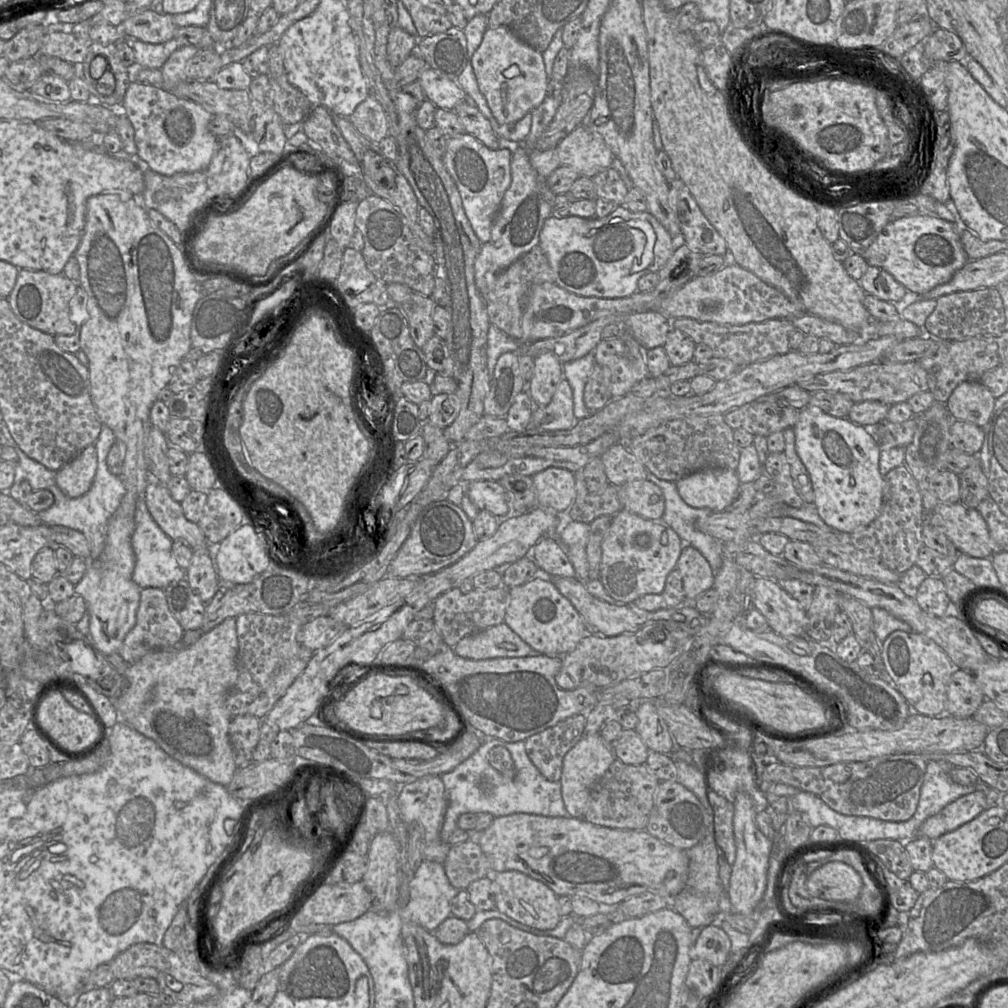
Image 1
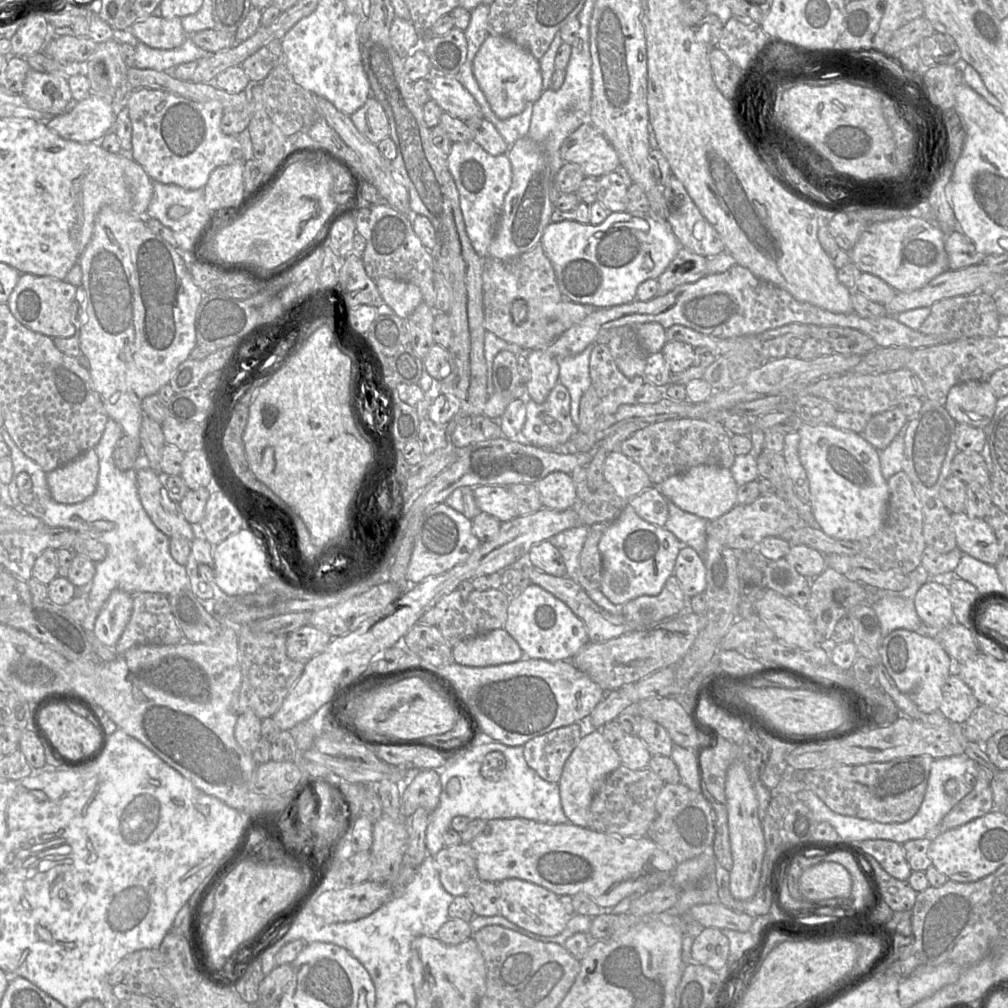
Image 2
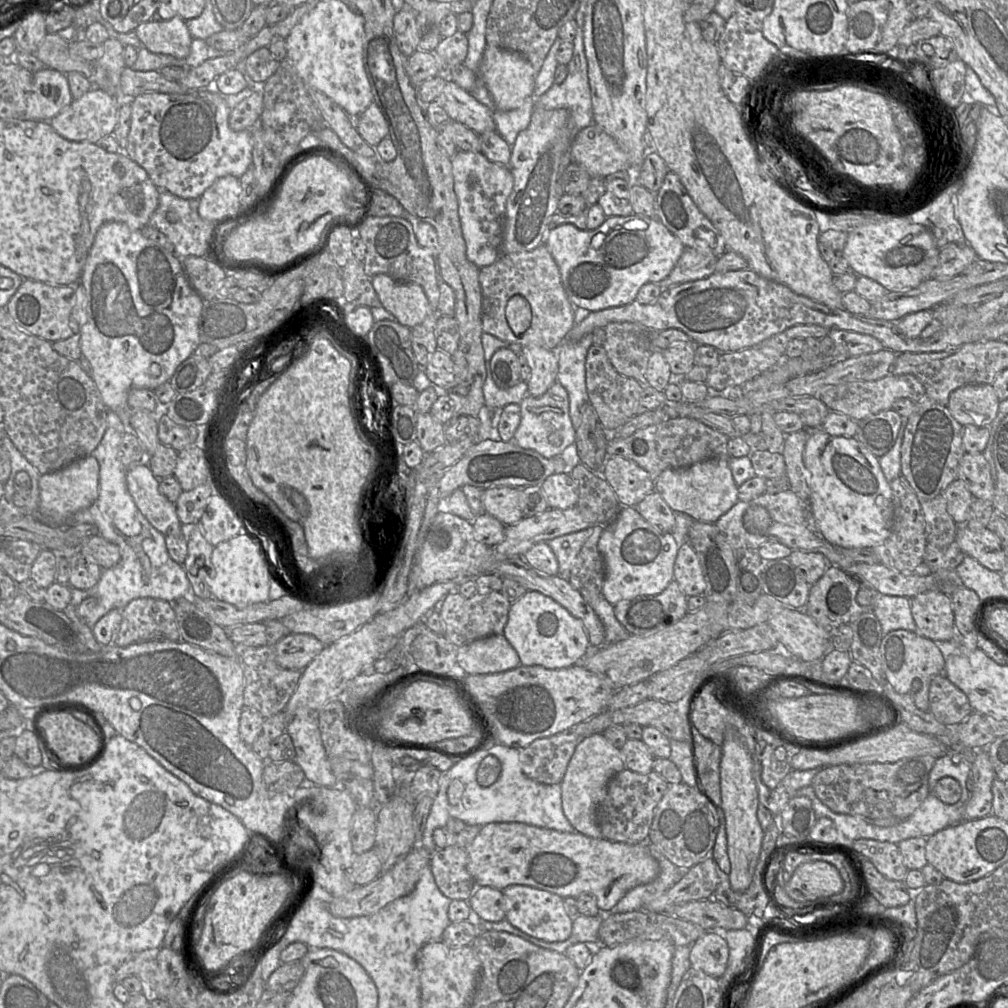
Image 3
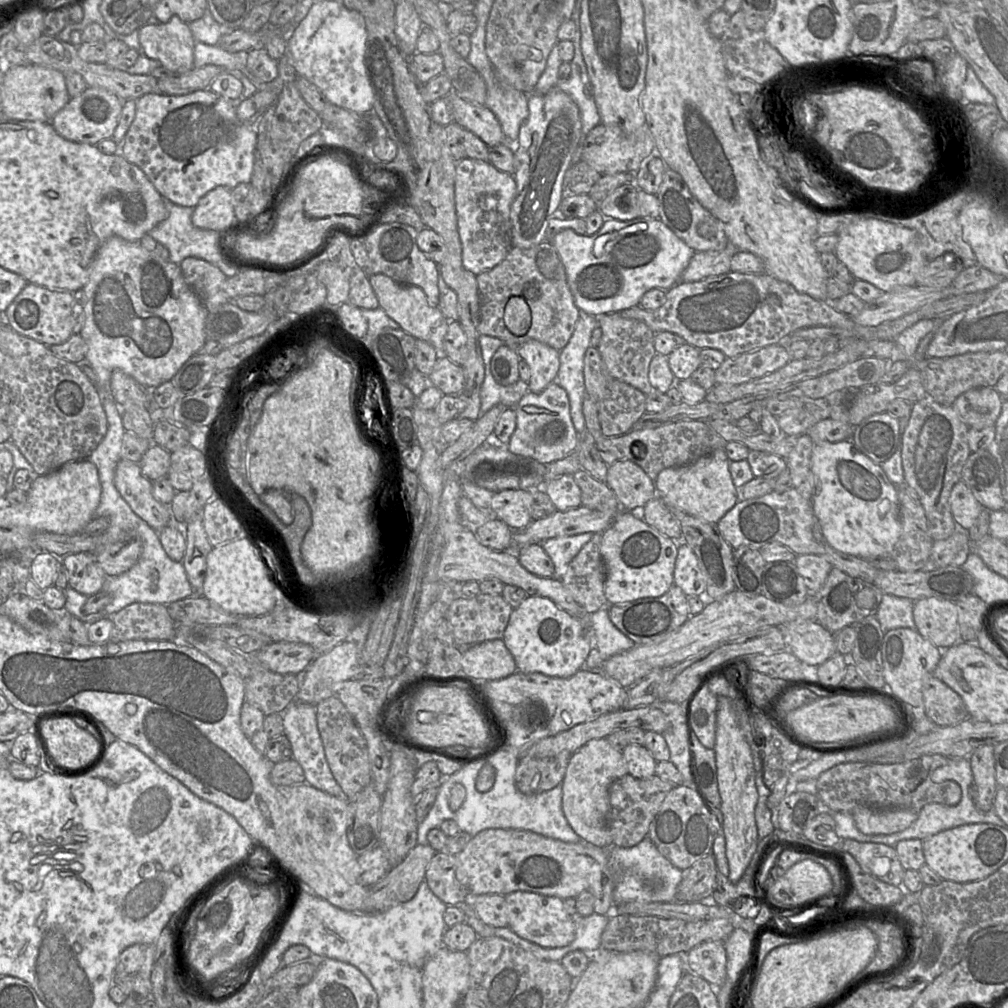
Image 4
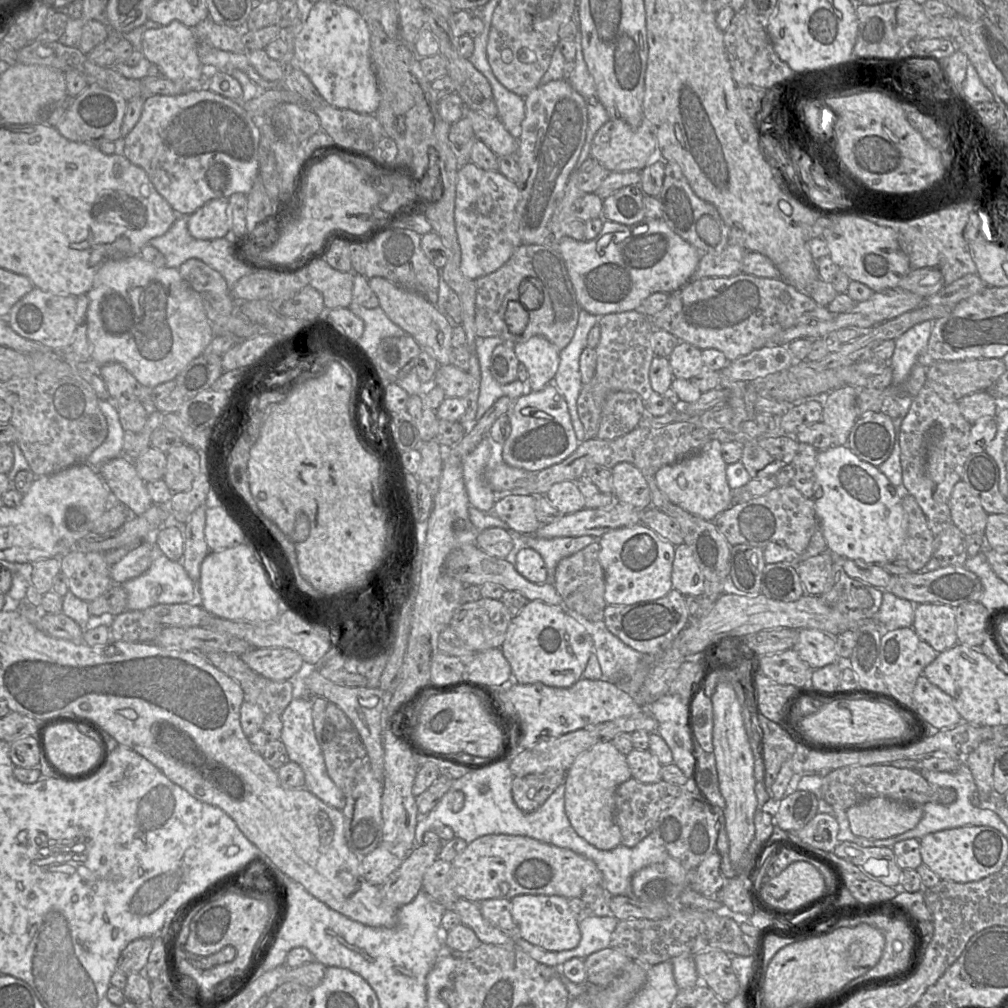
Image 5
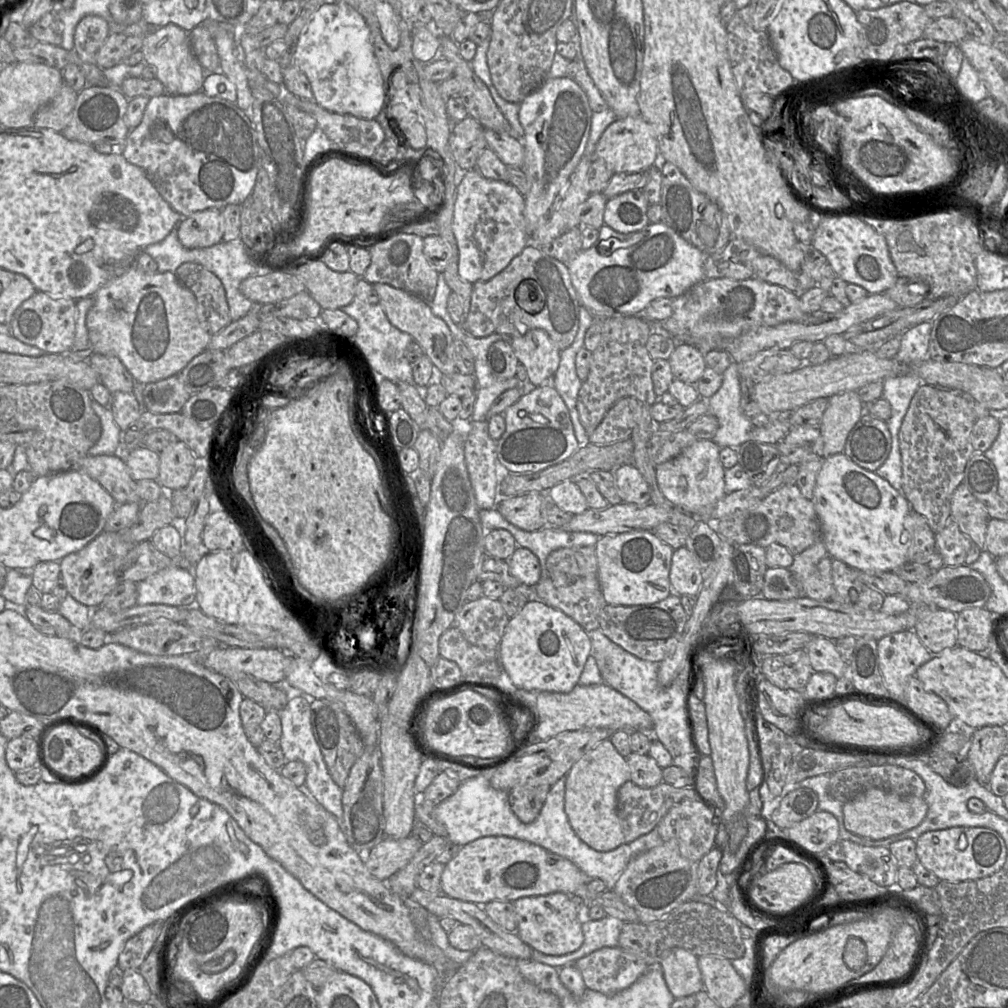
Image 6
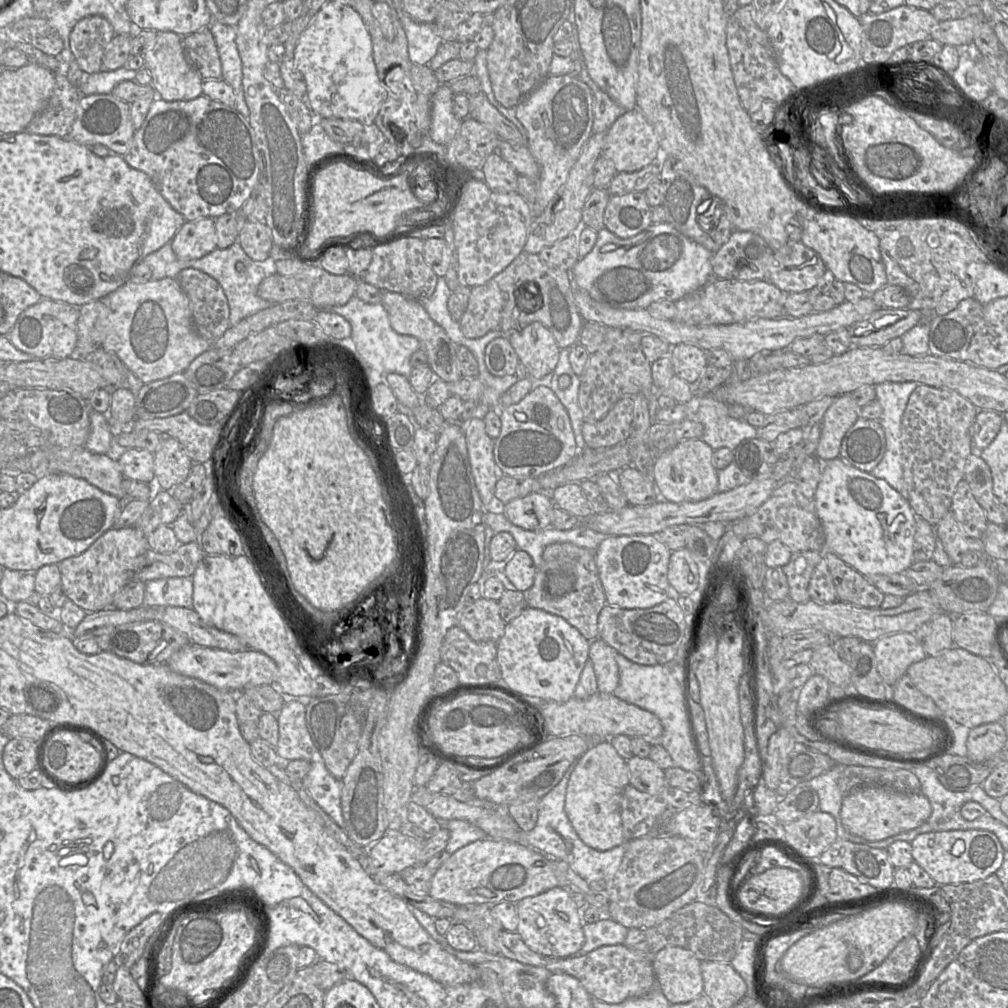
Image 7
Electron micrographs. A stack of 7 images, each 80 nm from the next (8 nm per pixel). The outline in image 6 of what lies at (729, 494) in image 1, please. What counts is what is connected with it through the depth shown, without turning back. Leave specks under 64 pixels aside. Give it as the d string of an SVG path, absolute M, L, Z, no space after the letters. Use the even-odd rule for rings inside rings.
M697 440L677 457L655 467L656 481L665 498L705 522L709 518L709 509L726 494L725 468L720 462L719 451L712 440Z

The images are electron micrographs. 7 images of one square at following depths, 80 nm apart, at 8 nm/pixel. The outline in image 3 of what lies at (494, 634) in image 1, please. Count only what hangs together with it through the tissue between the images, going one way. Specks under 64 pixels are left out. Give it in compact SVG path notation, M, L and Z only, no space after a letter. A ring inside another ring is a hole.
M503 634L490 635L458 647L457 664L466 675L500 673L521 665L516 650Z

